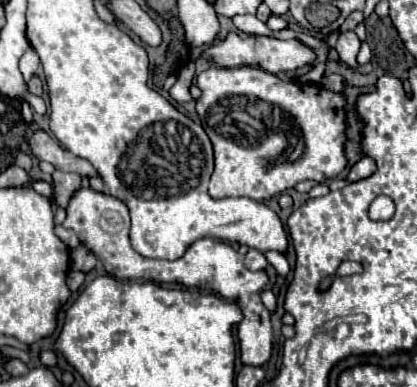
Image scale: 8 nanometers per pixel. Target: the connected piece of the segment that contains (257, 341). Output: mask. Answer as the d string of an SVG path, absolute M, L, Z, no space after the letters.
M79 188L73 192L69 206L67 206L67 218L65 218L63 226L75 230L81 244L87 246L103 262L105 270L111 276L115 276L117 280L177 282L187 288L213 292L225 300L235 300L243 312L243 320L237 324L241 362L251 364L251 366L261 366L269 360L273 330L271 330L269 310L263 306L263 302L259 298L259 290L263 290L267 284L267 274L247 270L243 264L243 256L237 250L233 250L233 246L229 246L227 242L213 240L213 238L197 240L185 252L185 256L175 262L143 258L129 244L129 210L127 210L127 206L113 196L99 194L91 188Z

